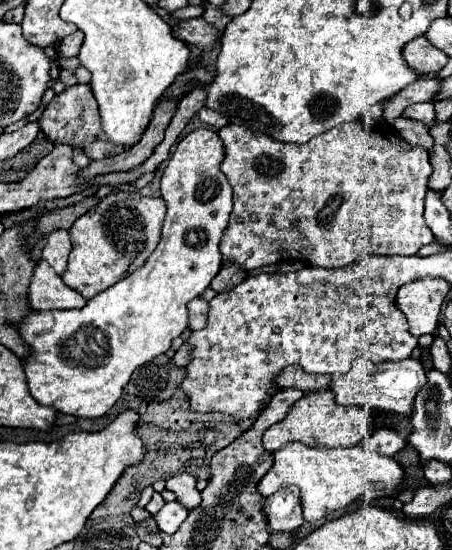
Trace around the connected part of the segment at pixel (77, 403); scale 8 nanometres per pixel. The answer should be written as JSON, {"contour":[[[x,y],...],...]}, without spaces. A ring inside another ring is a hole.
{"contour":[[[199,128],[187,134],[175,148],[167,168],[161,176],[161,198],[167,202],[167,216],[163,222],[161,242],[147,262],[133,274],[119,280],[115,286],[103,290],[87,300],[81,310],[49,310],[31,312],[19,326],[23,340],[31,346],[33,356],[25,360],[29,392],[39,404],[53,406],[57,412],[99,418],[123,394],[133,370],[165,354],[171,340],[181,336],[187,328],[187,302],[201,296],[221,268],[219,240],[227,228],[233,210],[233,190],[225,174],[219,170],[223,160],[223,142],[215,130]]]}

